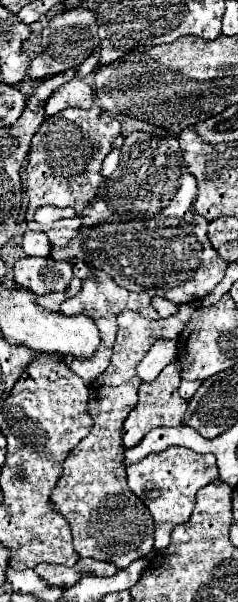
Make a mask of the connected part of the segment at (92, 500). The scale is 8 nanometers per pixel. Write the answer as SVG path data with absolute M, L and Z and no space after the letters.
M182 304L178 306L176 314L160 320L148 320L130 310L124 310L118 316L118 338L110 366L88 386L88 410L90 416L94 416L94 428L74 450L68 452L62 464L62 476L50 494L50 506L70 522L74 550L80 556L112 562L118 568L126 568L130 562L144 558L154 548L154 520L148 508L140 498L124 490L128 484L126 468L122 466L124 446L120 430L126 414L138 404L136 394L142 382L136 374L138 362L146 356L156 338L176 340L176 336L188 324L192 312L192 304Z

